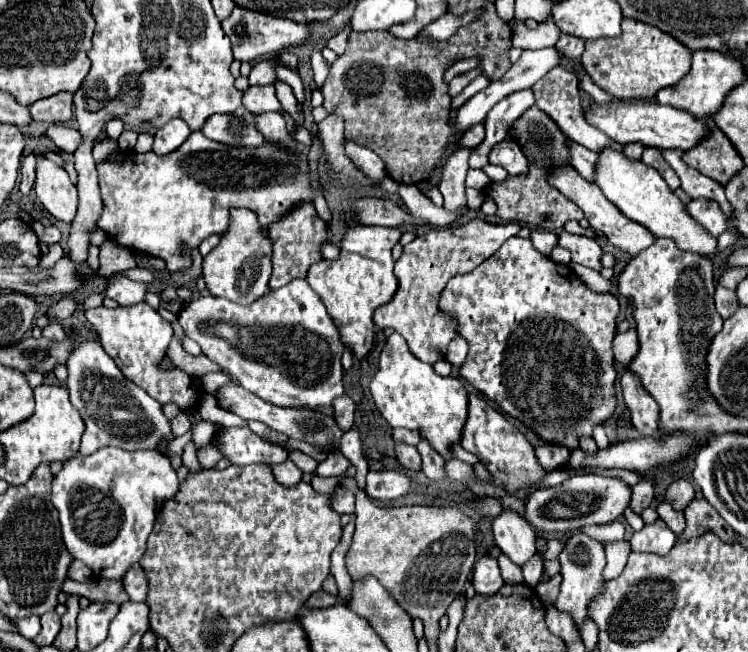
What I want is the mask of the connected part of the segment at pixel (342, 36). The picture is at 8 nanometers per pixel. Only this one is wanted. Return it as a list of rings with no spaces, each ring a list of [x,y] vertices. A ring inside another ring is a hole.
[[[347,23],[345,29],[343,29],[341,33],[337,33],[333,39],[329,39],[327,47],[333,49],[337,55],[343,55],[345,47],[347,47],[347,39],[349,39],[349,35],[351,35],[351,23]]]

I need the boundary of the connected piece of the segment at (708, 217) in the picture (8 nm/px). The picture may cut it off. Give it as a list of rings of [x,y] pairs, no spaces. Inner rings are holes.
[[[693,199],[685,205],[687,213],[701,225],[707,229],[707,233],[711,237],[719,237],[725,229],[727,229],[727,223],[725,223],[725,217],[719,209],[719,205],[715,205],[713,201],[703,201],[703,199]]]

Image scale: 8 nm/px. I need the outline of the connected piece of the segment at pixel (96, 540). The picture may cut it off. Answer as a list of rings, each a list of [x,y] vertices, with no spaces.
[[[103,447],[99,449],[97,453],[89,455],[89,457],[83,457],[83,455],[75,455],[71,461],[65,461],[63,463],[63,469],[53,477],[53,493],[51,493],[51,503],[55,505],[55,509],[59,511],[59,523],[61,523],[61,537],[63,537],[63,543],[67,547],[67,551],[73,555],[73,559],[79,559],[83,561],[91,571],[93,571],[93,577],[107,577],[107,579],[123,579],[125,573],[143,559],[143,553],[147,549],[147,537],[157,521],[157,511],[159,507],[163,507],[165,501],[169,501],[171,497],[175,497],[175,493],[179,491],[179,479],[177,479],[177,473],[175,469],[171,467],[171,461],[167,455],[161,455],[159,451],[125,451],[125,449],[119,449],[119,447]]]

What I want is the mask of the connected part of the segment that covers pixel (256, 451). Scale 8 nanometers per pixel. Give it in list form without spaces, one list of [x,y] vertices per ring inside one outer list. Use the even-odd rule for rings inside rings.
[[[217,427],[215,439],[219,441],[221,457],[233,465],[279,465],[287,459],[287,451],[283,447],[263,441],[249,427]]]

